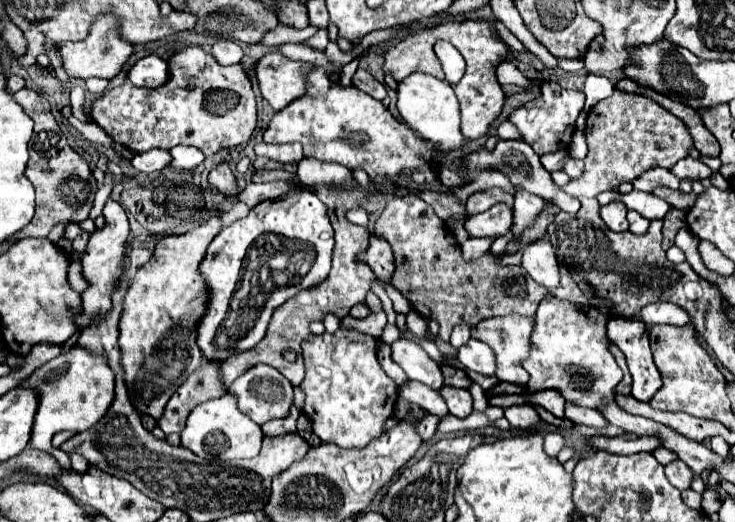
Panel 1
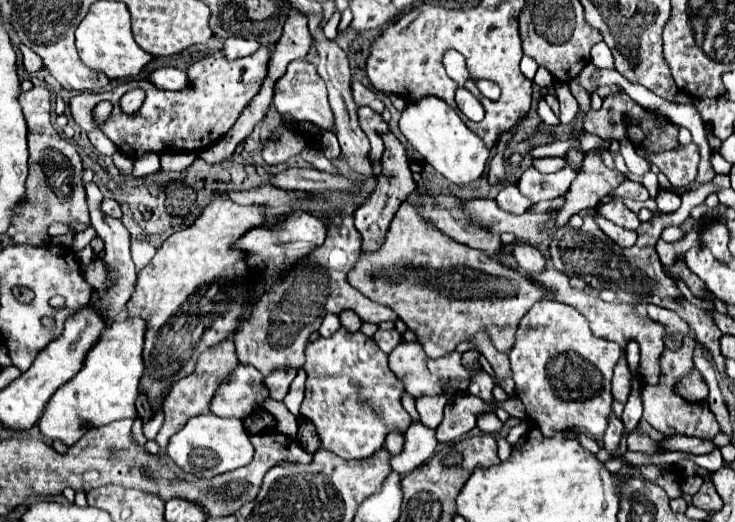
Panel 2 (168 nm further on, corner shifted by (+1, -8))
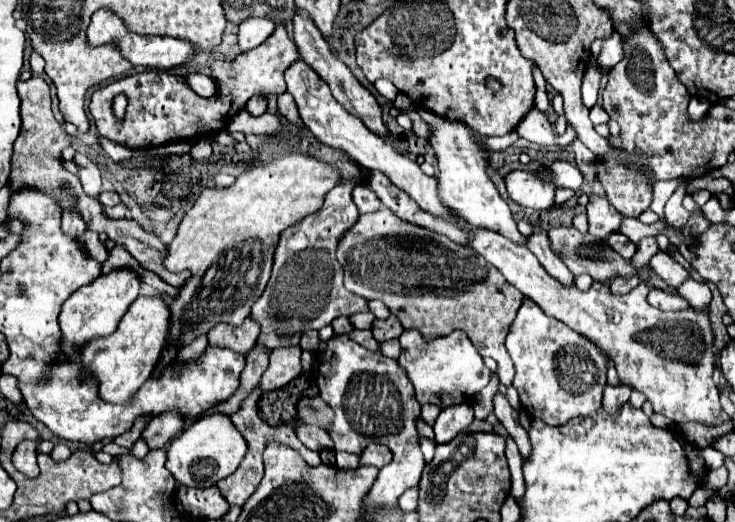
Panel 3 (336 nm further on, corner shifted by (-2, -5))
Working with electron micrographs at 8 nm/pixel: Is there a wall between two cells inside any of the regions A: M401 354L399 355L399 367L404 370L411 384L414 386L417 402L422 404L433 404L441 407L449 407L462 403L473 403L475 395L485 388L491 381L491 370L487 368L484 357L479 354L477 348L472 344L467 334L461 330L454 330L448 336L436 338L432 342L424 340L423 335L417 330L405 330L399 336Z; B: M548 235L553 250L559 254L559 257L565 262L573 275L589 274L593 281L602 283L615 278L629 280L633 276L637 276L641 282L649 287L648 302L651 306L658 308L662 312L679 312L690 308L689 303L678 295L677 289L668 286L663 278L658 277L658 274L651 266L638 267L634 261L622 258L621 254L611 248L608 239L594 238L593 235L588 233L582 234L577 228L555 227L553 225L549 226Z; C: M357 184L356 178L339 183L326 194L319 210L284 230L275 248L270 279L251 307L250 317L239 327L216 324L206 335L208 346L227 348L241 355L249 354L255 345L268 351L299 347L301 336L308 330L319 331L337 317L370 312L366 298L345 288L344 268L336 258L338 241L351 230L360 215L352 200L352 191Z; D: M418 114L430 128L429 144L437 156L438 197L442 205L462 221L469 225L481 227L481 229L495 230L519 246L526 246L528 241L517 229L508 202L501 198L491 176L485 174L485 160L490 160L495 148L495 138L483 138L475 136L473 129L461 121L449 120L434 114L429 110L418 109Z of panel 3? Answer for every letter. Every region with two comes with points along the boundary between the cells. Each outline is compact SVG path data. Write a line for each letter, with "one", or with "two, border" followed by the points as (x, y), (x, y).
A: one
B: two, border (649, 288), (654, 286), (657, 289), (667, 290), (677, 295)
C: two, border (250, 316), (259, 327), (255, 340), (257, 344)
D: one

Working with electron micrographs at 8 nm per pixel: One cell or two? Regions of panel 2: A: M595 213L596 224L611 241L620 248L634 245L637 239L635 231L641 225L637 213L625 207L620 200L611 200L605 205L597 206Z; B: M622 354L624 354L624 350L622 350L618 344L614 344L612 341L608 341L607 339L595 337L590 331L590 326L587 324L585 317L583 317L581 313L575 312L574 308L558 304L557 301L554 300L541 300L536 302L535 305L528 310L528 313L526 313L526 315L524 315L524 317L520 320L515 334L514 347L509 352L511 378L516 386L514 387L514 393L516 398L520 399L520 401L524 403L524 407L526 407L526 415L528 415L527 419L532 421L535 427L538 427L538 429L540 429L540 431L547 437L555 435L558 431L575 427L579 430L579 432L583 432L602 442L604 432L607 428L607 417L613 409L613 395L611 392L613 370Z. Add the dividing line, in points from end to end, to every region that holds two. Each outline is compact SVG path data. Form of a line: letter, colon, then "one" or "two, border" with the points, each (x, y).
A: two, border (596, 215), (603, 216), (607, 220), (634, 232)
B: one

